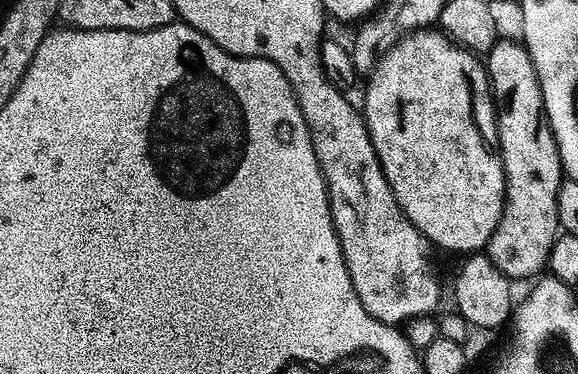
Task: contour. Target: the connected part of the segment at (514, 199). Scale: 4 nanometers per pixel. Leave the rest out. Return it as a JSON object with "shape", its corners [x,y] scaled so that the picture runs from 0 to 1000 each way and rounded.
{"shape":[[[860,107],[855,128],[841,144],[841,182],[844,225],[851,233],[858,286],[858,356],[865,366],[865,422],[872,430],[872,561],[862,607],[841,658],[841,682],[881,746],[920,738],[926,743],[943,727],[962,636],[972,620],[965,586],[965,511],[972,481],[969,406],[955,345],[948,337],[938,233],[931,222],[924,168],[905,118],[898,107]]]}

